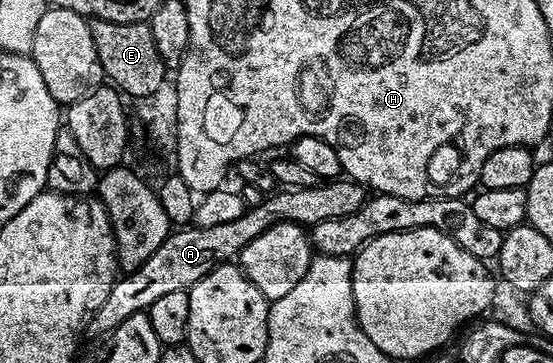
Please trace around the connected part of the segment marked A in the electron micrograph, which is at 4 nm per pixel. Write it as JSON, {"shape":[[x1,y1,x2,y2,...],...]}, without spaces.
{"shape":[[326,179,312,187,303,189,279,188,269,194,259,205,251,204,240,219,232,219,232,223,220,223,216,227,178,227,169,237,140,263,131,273,119,276,114,282,112,291,99,304,96,315,90,318,88,333,94,337,105,338,114,332,128,315,136,315,149,310,160,295,168,295,172,291,189,291,208,271,233,262,256,235,268,231,281,221,291,221,303,227,312,227,324,219,340,219,344,215,352,215,368,200,365,185,349,179]]}

